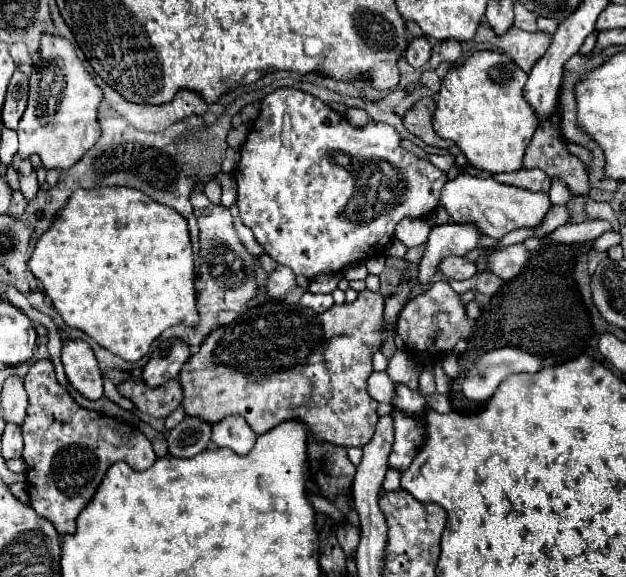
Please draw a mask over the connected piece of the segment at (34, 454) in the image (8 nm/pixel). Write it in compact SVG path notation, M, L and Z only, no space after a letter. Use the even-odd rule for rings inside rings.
M38 360L24 378L24 388L28 392L28 416L22 426L24 436L24 460L26 460L26 476L28 476L28 494L30 506L46 520L50 520L60 536L76 532L76 518L86 508L86 504L94 498L106 470L114 462L126 462L134 470L148 470L156 462L156 454L152 450L150 440L136 428L122 420L114 420L106 414L80 408L74 398L62 388L54 374L52 360Z

